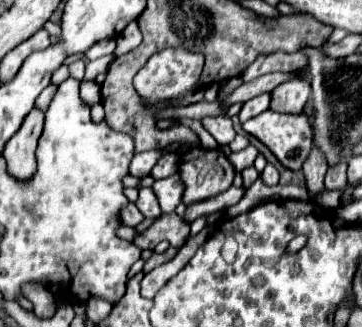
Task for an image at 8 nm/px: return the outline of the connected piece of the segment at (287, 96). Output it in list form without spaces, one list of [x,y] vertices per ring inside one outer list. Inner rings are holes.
[[[289,79],[271,91],[271,111],[277,113],[303,113],[303,105],[307,105],[311,95],[309,79]]]

